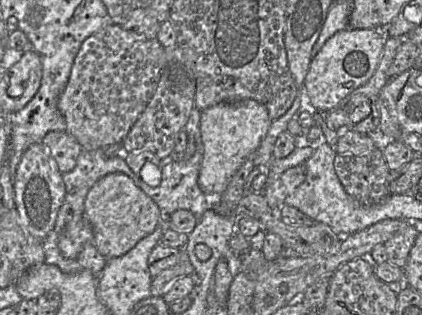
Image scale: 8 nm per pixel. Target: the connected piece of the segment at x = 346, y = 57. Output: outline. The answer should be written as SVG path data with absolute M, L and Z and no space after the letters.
M345 29L331 36L311 60L304 88L318 112L335 108L353 90L366 84L381 60L386 29Z

